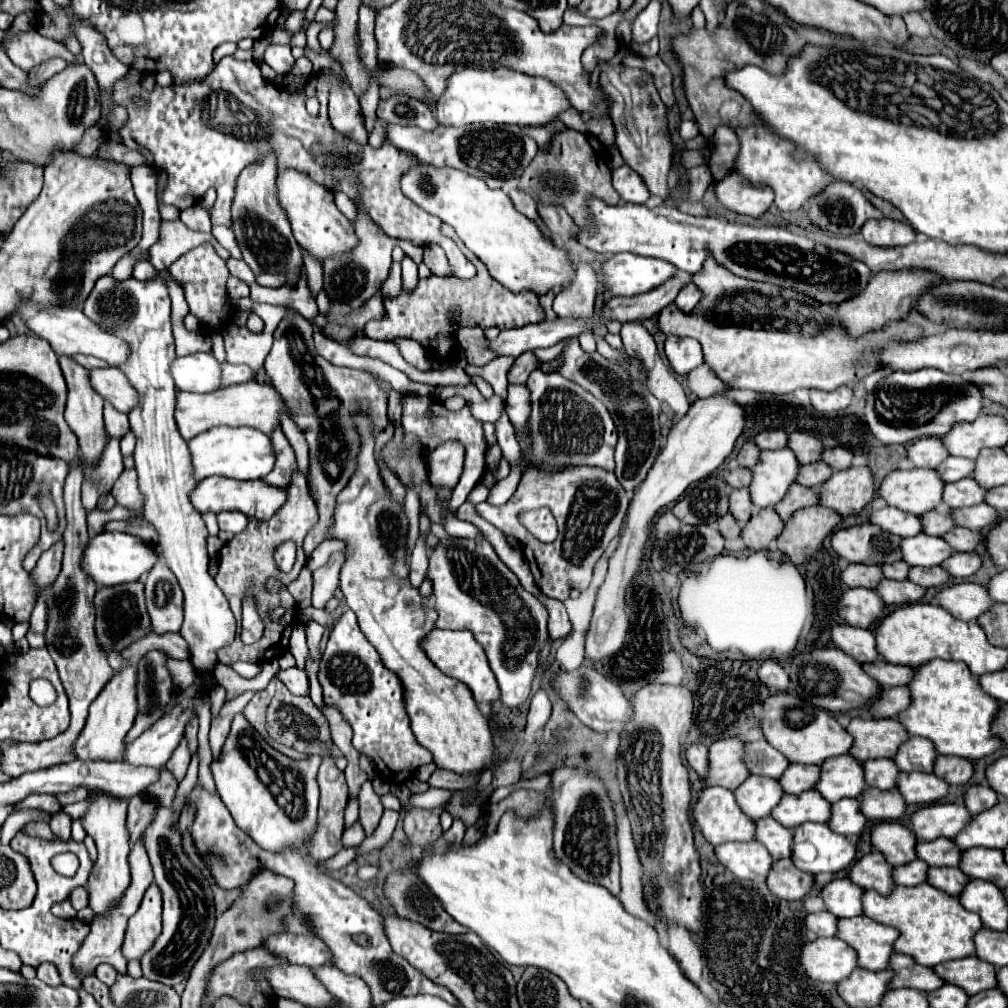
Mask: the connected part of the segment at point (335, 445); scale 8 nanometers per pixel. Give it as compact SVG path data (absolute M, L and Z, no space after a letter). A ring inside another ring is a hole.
M295 310L275 330L275 342L271 352L267 354L265 368L267 376L275 390L283 396L287 408L291 410L293 422L303 432L309 444L309 490L315 498L319 520L307 532L303 540L303 552L307 562L295 582L287 586L291 596L295 598L299 608L311 606L311 586L313 586L313 572L309 570L311 552L327 538L327 526L331 526L335 498L339 490L349 482L351 470L355 470L355 458L359 452L359 436L351 426L351 410L371 410L373 426L375 426L375 444L377 452L391 440L393 426L387 418L387 394L377 386L371 374L355 368L333 366L325 358L321 358L313 348L313 326Z

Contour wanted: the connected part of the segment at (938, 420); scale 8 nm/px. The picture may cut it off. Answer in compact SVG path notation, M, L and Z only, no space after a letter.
M935 368L893 372L881 378L867 396L865 420L883 444L909 444L923 436L945 436L957 422L973 422L983 410L983 394L973 382L973 372L945 374Z

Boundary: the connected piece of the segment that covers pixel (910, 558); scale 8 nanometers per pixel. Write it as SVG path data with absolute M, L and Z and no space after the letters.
M917 534L903 540L903 560L909 566L937 566L951 558L955 550L943 538Z

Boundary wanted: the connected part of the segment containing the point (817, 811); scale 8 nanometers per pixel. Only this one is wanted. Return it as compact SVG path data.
M807 790L799 796L785 796L771 816L793 830L805 822L829 822L831 804L817 790Z

